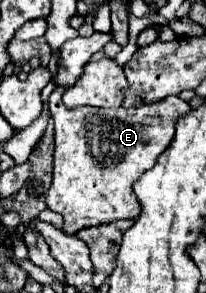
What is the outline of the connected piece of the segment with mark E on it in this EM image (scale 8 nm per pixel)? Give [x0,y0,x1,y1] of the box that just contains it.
[44,88,190,234]

